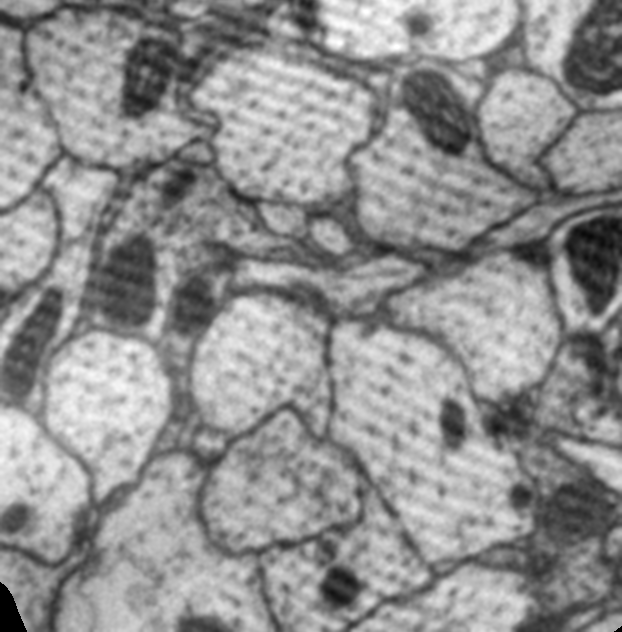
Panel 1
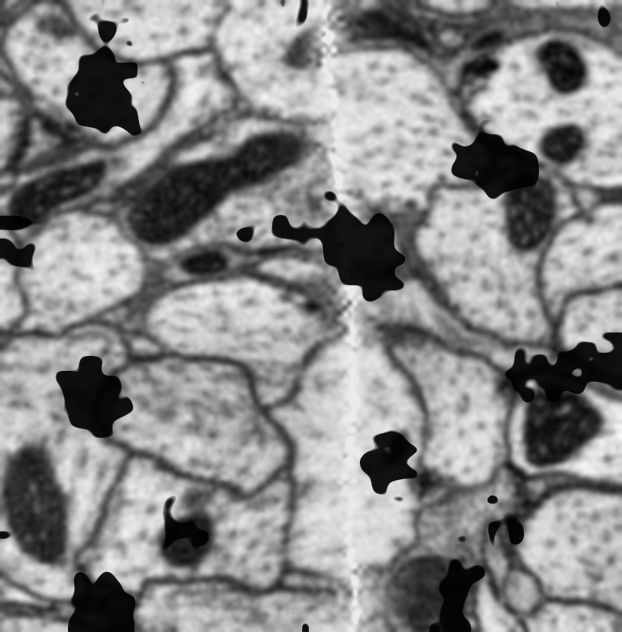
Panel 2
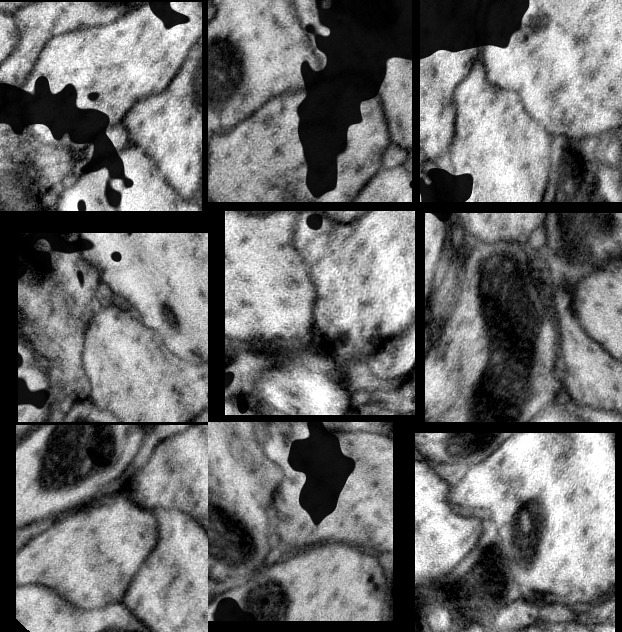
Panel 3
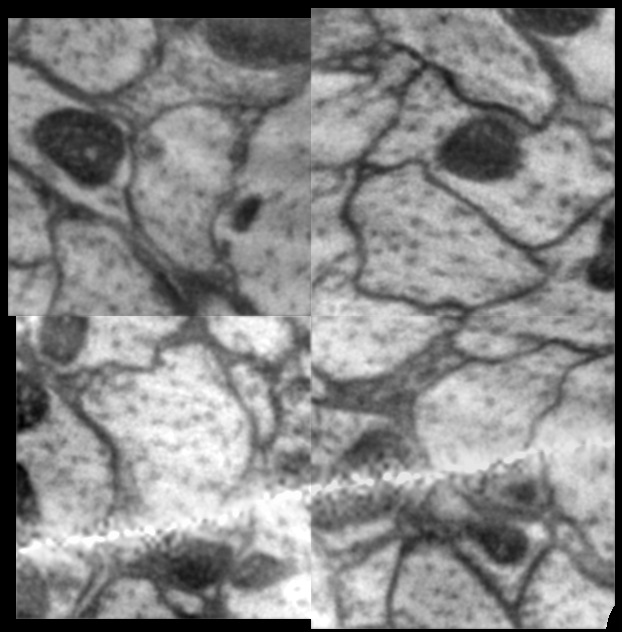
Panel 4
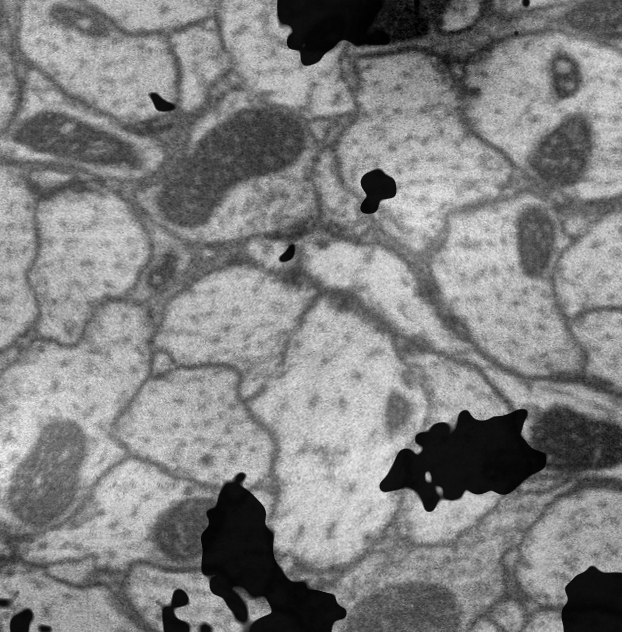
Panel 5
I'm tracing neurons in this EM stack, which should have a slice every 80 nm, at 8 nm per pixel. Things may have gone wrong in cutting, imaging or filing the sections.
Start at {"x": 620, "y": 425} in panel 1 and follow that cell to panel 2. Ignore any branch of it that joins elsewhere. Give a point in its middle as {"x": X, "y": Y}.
{"x": 497, "y": 561}

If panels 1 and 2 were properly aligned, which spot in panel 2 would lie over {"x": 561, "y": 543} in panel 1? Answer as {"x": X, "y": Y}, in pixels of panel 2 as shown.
{"x": 401, "y": 606}

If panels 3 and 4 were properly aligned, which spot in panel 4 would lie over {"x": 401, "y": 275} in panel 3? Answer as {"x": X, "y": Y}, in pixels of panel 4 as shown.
{"x": 338, "y": 343}

